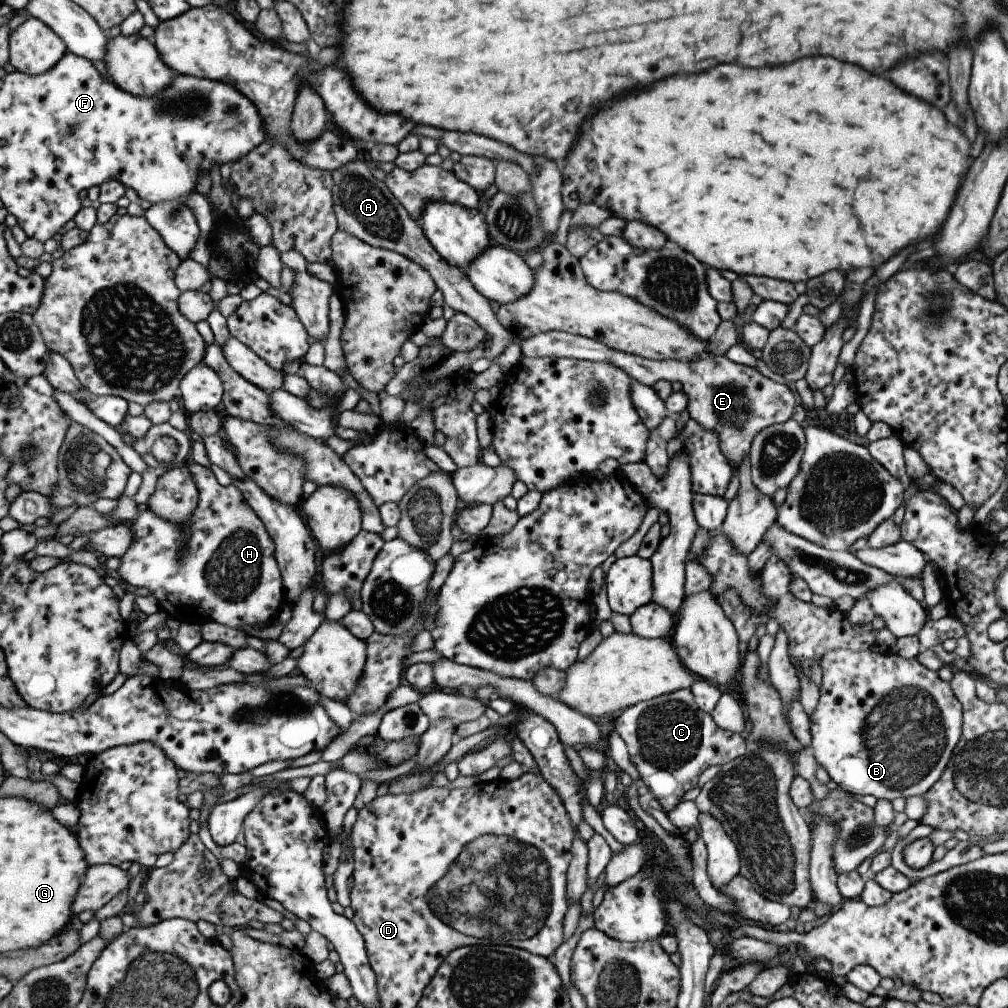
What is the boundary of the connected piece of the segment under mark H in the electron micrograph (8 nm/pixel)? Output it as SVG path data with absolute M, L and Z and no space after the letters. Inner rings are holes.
M189 460L185 465L194 477L199 492L189 536L184 537L172 523L163 521L150 510L140 513L134 518L135 541L120 559L122 565L114 575L136 588L148 588L155 596L160 611L167 618L181 623L202 624L212 620L227 627L244 628L246 624L254 622L270 622L283 604L282 600L286 600L281 572L275 559L275 542L235 484L220 485L210 467L200 463Z

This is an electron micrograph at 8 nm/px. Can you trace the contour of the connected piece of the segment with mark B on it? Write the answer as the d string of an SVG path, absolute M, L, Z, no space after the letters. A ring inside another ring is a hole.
M878 648L860 652L854 652L850 649L828 651L819 660L819 665L822 669L823 684L819 690L820 698L818 705L814 713L809 717L812 735L810 748L813 750L817 764L826 769L831 780L852 795L872 794L872 796L876 796L878 799L889 801L898 797L908 798L914 795L924 795L927 790L930 790L942 776L946 765L950 762L950 758L952 758L952 752L954 752L956 744L958 744L961 737L963 725L962 705L952 692L950 683L940 679L938 672L928 670L916 659L903 659L893 651L884 651Z

